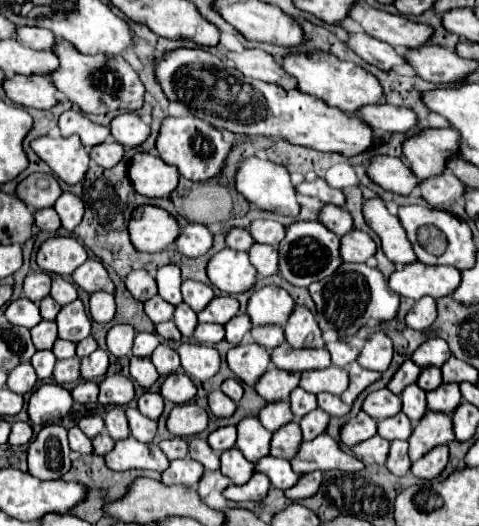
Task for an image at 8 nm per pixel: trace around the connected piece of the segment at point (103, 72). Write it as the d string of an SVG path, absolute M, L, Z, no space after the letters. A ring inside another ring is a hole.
M56 40L52 52L58 56L60 66L50 72L50 80L72 104L80 106L86 114L106 114L114 110L138 110L144 104L144 86L130 64L120 56L84 56L66 40Z

